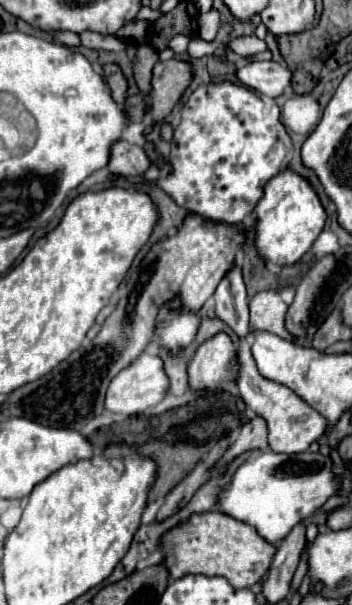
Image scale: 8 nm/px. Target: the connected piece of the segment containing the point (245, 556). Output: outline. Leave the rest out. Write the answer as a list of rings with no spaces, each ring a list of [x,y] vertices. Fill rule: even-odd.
[[[207,511],[201,515],[193,515],[187,523],[177,525],[165,537],[161,547],[165,549],[165,565],[169,569],[171,579],[193,575],[207,575],[207,577],[225,577],[233,587],[253,587],[259,583],[275,555],[271,543],[265,543],[253,527],[241,523],[237,519],[229,519],[229,515],[219,511]]]

